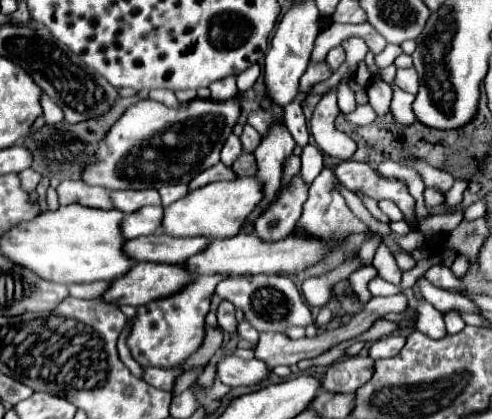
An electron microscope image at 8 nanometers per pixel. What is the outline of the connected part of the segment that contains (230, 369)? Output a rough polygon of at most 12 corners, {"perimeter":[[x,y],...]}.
{"perimeter":[[228,355],[216,377],[228,387],[258,385],[268,369],[258,359]]}

